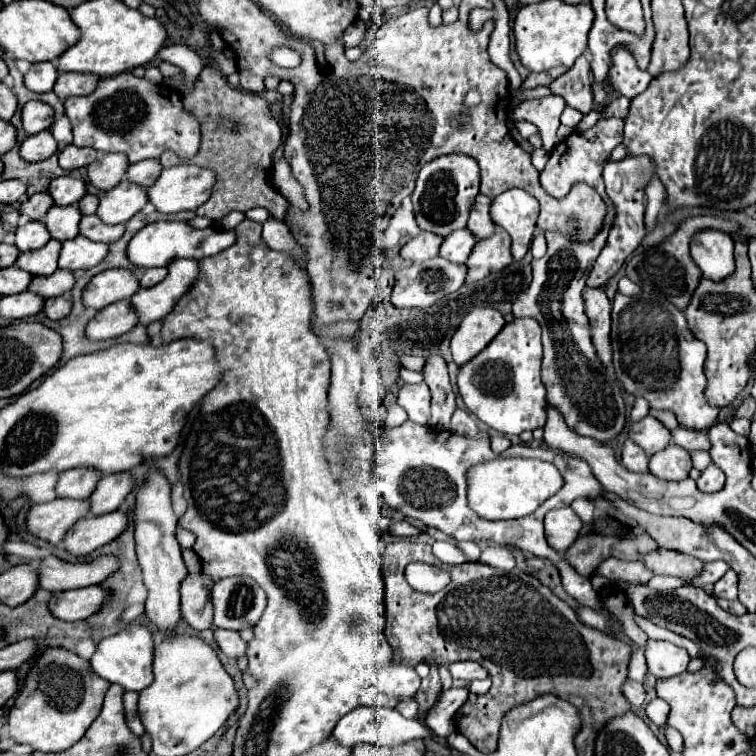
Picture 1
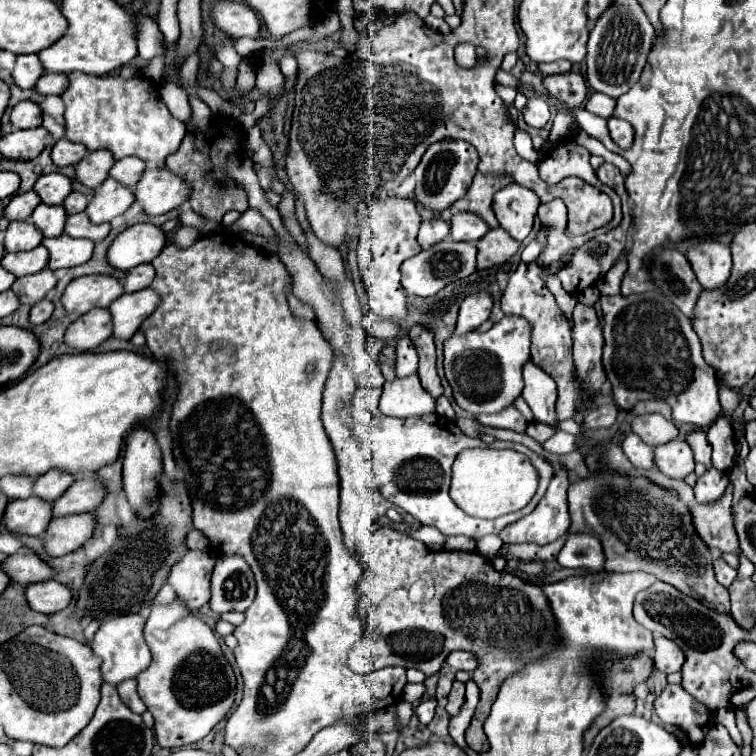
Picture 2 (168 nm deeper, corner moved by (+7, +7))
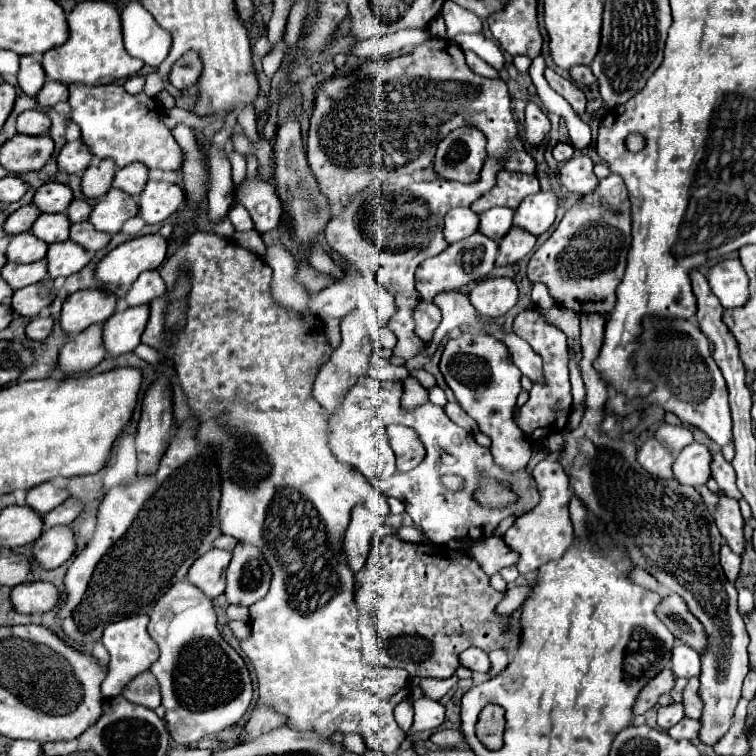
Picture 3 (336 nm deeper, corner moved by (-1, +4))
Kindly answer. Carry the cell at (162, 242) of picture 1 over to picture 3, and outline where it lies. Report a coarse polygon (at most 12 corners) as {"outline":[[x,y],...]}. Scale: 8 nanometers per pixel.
{"outline":[[148,234],[108,252],[102,284],[128,286],[166,258],[166,240]]}

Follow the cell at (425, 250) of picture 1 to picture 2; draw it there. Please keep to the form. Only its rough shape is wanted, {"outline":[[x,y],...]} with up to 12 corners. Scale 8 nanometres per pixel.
{"outline":[[434,217],[420,223],[418,243],[428,249],[448,237],[448,223]]}

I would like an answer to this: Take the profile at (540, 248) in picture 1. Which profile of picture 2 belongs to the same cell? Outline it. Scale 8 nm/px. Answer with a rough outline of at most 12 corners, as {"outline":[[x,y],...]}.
{"outline":[[533,240],[521,253],[525,263],[535,261],[541,253],[541,245]]}

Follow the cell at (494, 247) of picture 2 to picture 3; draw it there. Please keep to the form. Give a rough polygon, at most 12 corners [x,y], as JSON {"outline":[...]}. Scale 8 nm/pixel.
{"outline":[[512,226],[500,242],[496,266],[518,262],[536,236]]}

